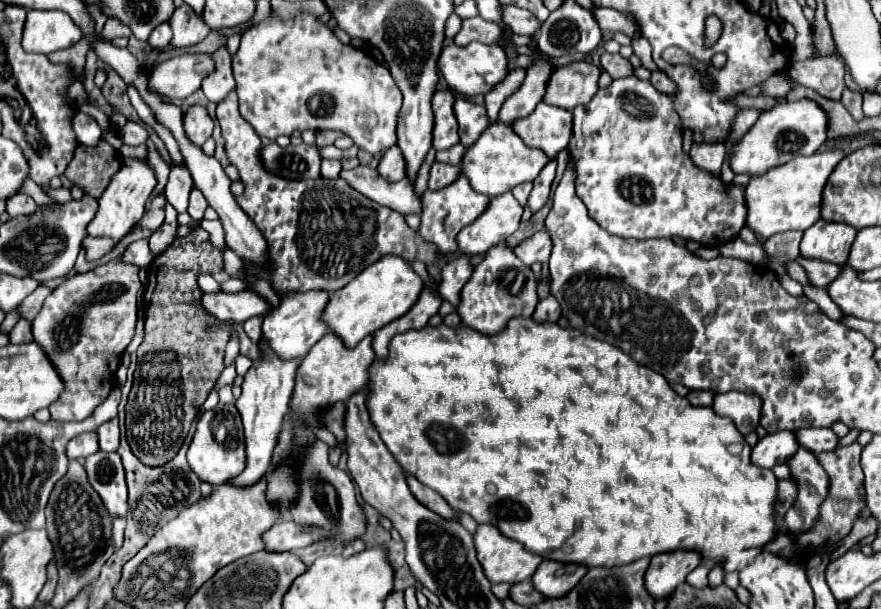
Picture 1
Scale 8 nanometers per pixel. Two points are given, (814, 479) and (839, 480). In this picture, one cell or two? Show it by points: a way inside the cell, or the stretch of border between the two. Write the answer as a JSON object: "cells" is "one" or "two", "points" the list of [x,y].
{"cells":"two","points":[[800,532],[810,529],[811,525],[818,521],[820,506],[829,492],[830,481],[828,475],[826,471],[823,471],[816,455]]}

